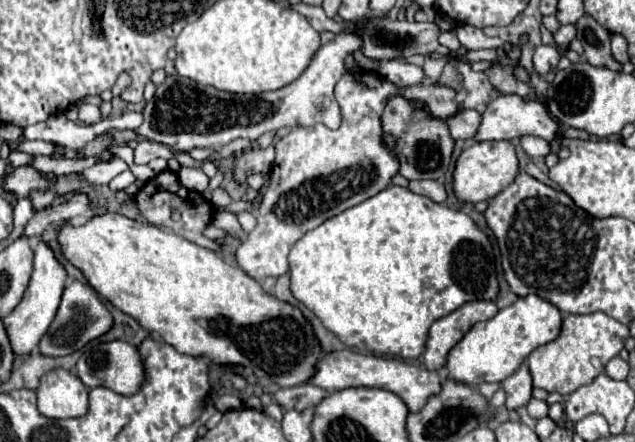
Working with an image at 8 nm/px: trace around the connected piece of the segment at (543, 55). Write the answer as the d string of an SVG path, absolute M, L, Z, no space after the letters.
M538 45L534 51L534 69L540 75L546 75L550 69L554 69L558 65L560 53L556 47L552 45Z

